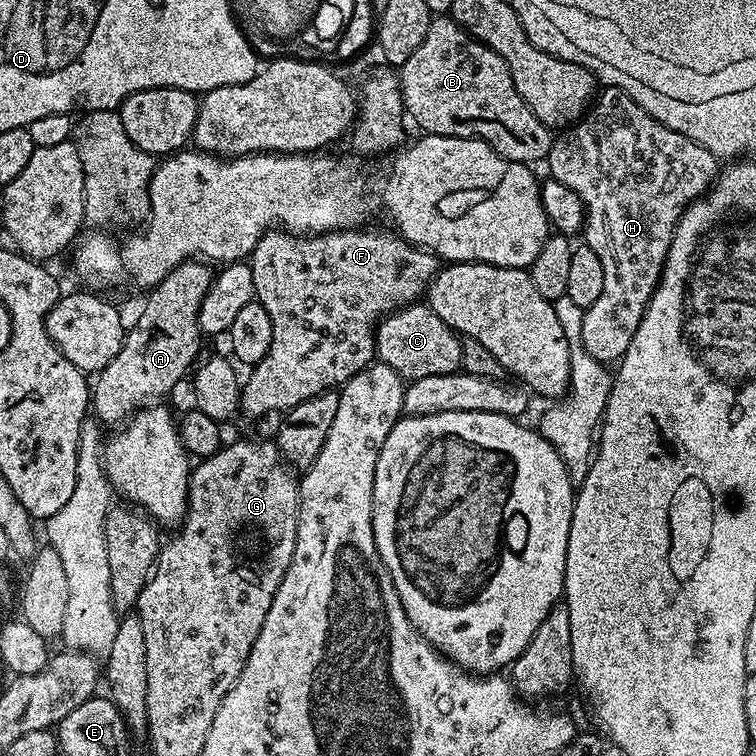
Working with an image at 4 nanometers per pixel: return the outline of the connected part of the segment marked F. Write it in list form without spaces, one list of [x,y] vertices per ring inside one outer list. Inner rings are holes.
[[[353,226],[338,232],[297,234],[269,230],[261,236],[250,257],[256,299],[270,313],[274,338],[266,358],[251,365],[252,372],[243,381],[240,406],[243,415],[285,414],[321,392],[339,389],[354,374],[377,359],[376,325],[399,308],[417,303],[442,267],[439,256],[415,244],[409,244],[395,231]]]

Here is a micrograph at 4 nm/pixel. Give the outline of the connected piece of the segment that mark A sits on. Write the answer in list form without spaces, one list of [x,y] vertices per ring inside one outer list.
[[[199,258],[182,262],[147,293],[148,301],[136,325],[125,331],[118,354],[114,354],[112,361],[100,371],[91,385],[90,408],[101,425],[123,425],[140,409],[159,405],[163,401],[160,399],[184,375],[189,375],[190,369],[197,363],[196,355],[200,352],[202,341],[198,310],[214,277],[213,269],[208,268],[211,267]]]

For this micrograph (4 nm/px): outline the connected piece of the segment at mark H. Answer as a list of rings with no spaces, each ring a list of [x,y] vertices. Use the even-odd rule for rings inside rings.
[[[605,87],[588,111],[553,139],[546,157],[551,179],[570,186],[584,203],[583,243],[602,262],[602,294],[594,306],[584,309],[582,338],[585,350],[601,362],[619,361],[626,354],[650,298],[660,281],[664,263],[674,238],[674,230],[688,207],[699,200],[718,175],[718,157],[698,142],[662,126],[630,94],[621,88]]]

